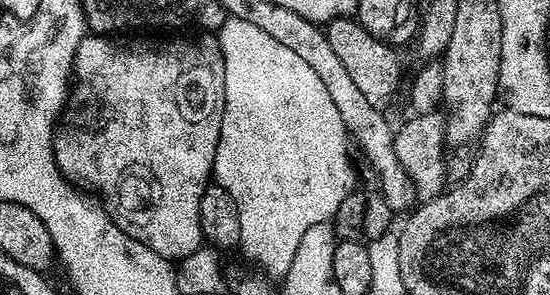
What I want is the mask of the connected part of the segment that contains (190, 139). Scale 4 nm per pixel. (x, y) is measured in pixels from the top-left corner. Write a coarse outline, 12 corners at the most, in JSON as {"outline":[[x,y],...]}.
{"outline":[[87,34],[64,180],[166,260],[204,243],[214,35]]}

